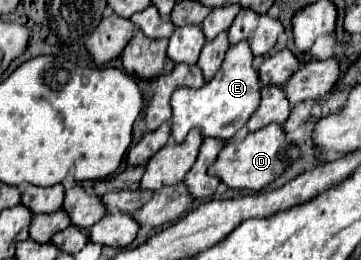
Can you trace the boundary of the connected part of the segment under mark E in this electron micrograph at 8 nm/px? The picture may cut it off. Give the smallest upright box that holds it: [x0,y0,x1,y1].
[170,43,260,143]

